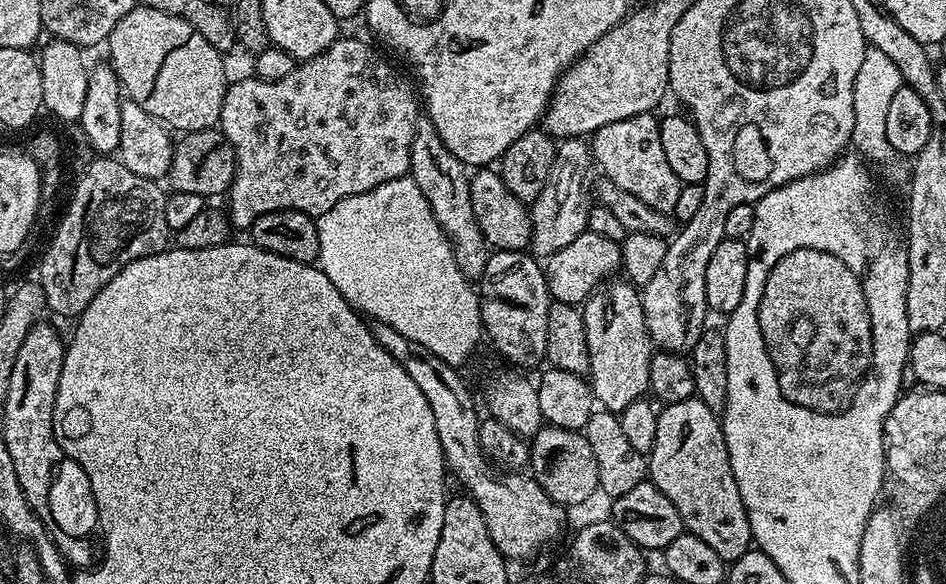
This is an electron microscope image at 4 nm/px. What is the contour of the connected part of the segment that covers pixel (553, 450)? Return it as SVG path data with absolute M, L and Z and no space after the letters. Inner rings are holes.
M542 426L530 444L530 475L542 486L542 490L561 506L568 504L584 504L592 495L597 495L600 483L598 482L598 462L594 459L594 450L590 450L590 442L583 431L562 430L551 426Z

